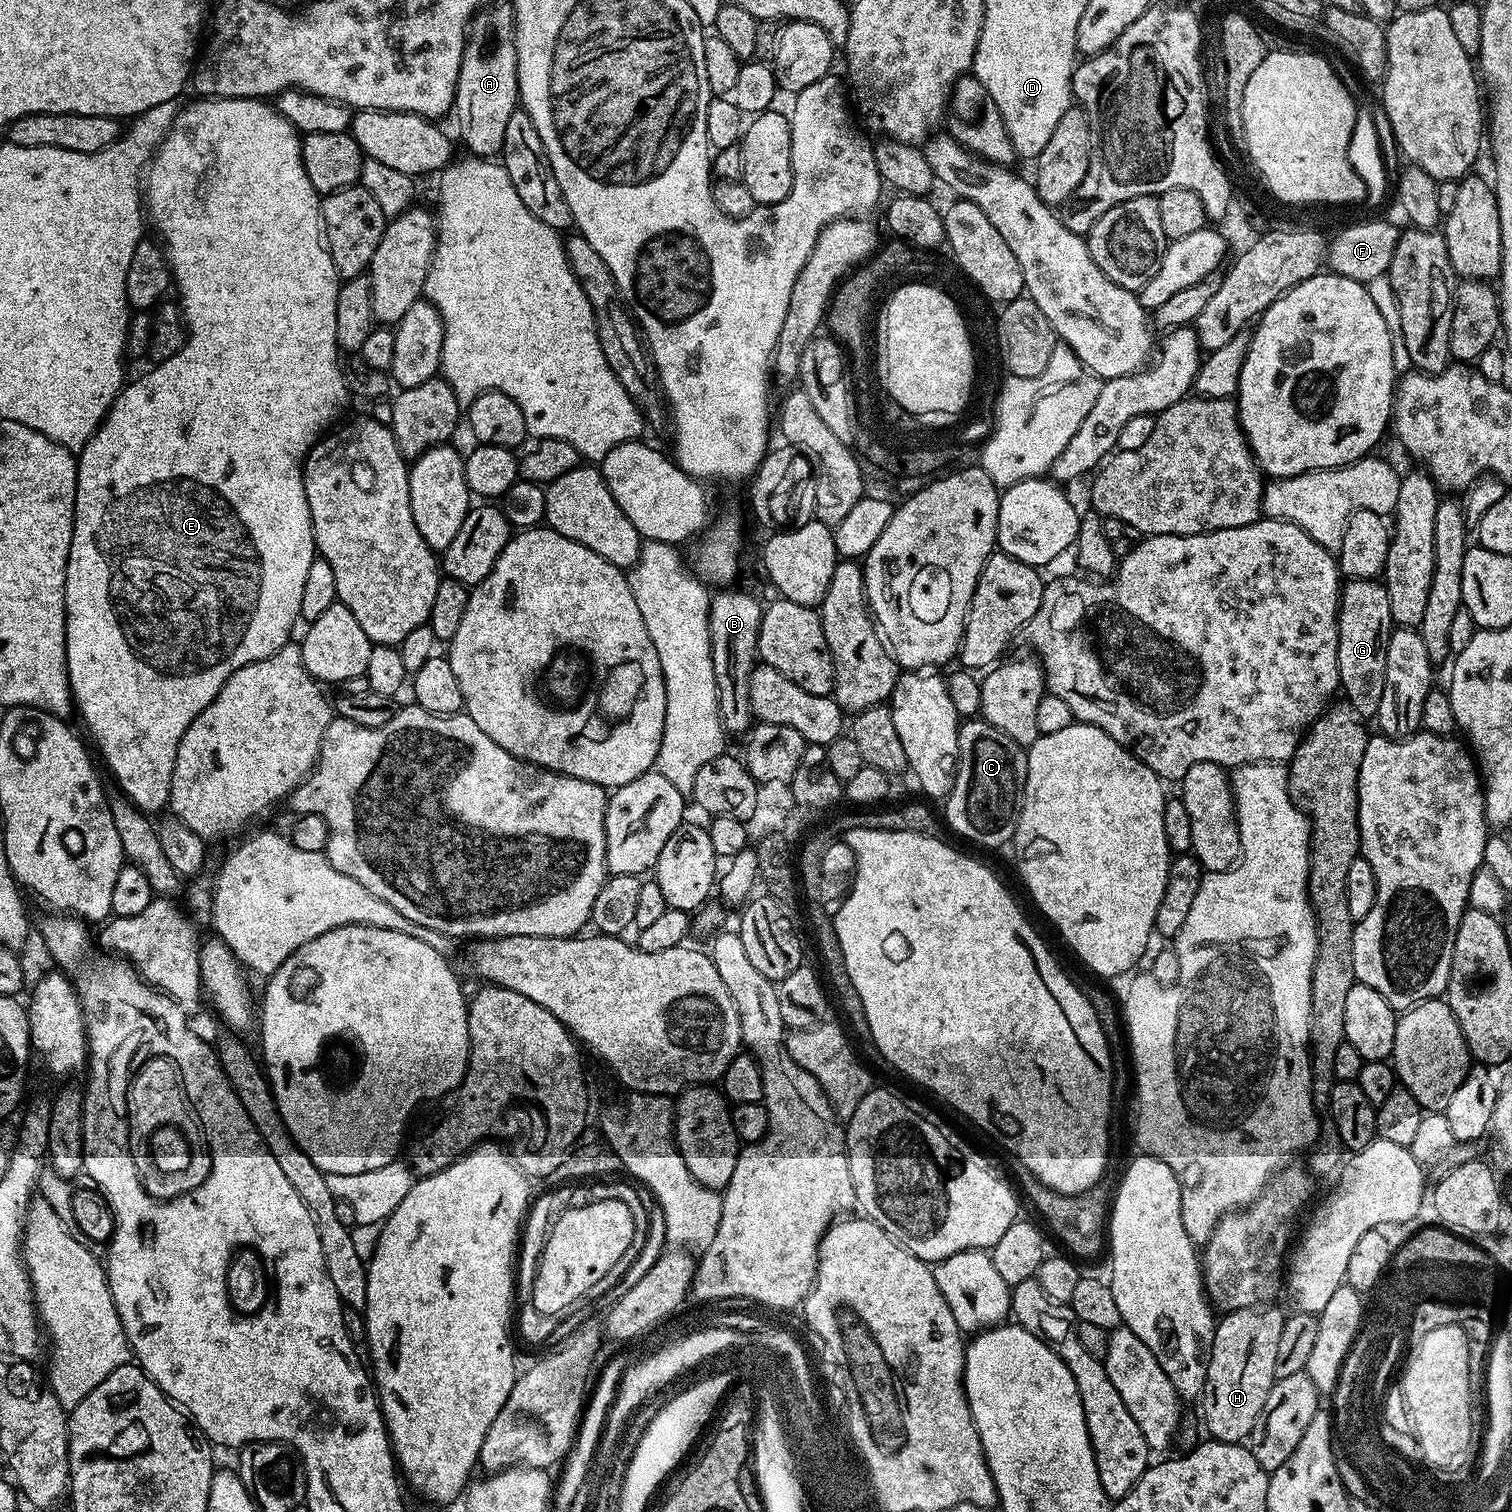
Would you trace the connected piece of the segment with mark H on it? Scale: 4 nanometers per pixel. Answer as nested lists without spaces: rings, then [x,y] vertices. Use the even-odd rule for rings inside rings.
[[[1272,1304],[1239,1308],[1219,1317],[1202,1393],[1204,1424],[1208,1427],[1207,1435],[1211,1439],[1221,1440],[1227,1444],[1239,1444],[1247,1441],[1254,1430],[1254,1422],[1258,1422],[1258,1414],[1262,1414],[1262,1406],[1266,1406],[1266,1398],[1277,1382],[1274,1362],[1278,1362],[1278,1341],[1282,1339],[1285,1319],[1285,1313],[1280,1313]]]

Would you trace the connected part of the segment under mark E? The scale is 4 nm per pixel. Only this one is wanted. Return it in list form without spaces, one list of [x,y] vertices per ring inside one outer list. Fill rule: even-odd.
[[[200,98],[197,101],[197,104],[192,104],[189,108],[181,107],[177,111],[176,121],[173,122],[172,129],[164,135],[164,141],[160,143],[159,148],[155,149],[150,161],[150,167],[146,172],[146,212],[150,217],[151,227],[153,224],[160,231],[161,237],[159,236],[159,239],[162,241],[162,247],[168,257],[168,267],[172,270],[174,292],[180,295],[178,303],[180,311],[184,313],[184,325],[188,327],[188,341],[184,343],[182,350],[178,350],[178,354],[174,354],[174,358],[149,367],[149,372],[145,376],[138,377],[133,384],[132,381],[125,383],[119,394],[116,395],[116,400],[112,403],[112,409],[105,414],[100,429],[84,443],[83,448],[79,449],[76,462],[74,530],[70,542],[68,565],[66,566],[66,582],[64,583],[66,666],[68,667],[75,711],[78,716],[80,712],[81,718],[84,719],[84,724],[88,727],[88,732],[92,735],[92,740],[96,743],[96,748],[100,751],[105,766],[112,771],[112,776],[116,779],[117,786],[120,787],[117,789],[145,814],[160,812],[163,808],[165,811],[169,807],[172,798],[172,775],[174,774],[174,762],[178,754],[178,742],[182,742],[182,734],[186,734],[190,722],[194,722],[194,718],[198,718],[198,714],[202,714],[202,710],[206,710],[206,706],[210,706],[210,702],[214,702],[218,690],[222,690],[222,686],[230,678],[230,674],[242,670],[242,666],[246,666],[250,662],[258,662],[262,658],[274,654],[283,644],[289,643],[291,636],[288,635],[291,634],[292,627],[298,624],[300,620],[302,589],[306,582],[306,573],[310,571],[310,562],[317,559],[318,556],[316,539],[312,533],[310,506],[306,502],[306,490],[304,489],[304,459],[308,457],[308,452],[315,446],[316,441],[321,439],[333,427],[332,419],[343,410],[344,403],[350,400],[348,383],[344,380],[342,360],[341,357],[336,357],[338,355],[336,346],[338,290],[342,278],[336,272],[332,255],[328,253],[328,246],[324,238],[324,230],[320,219],[321,193],[314,190],[314,186],[306,174],[306,166],[302,162],[301,133],[297,132],[294,125],[282,113],[277,112],[271,103],[260,98]]]

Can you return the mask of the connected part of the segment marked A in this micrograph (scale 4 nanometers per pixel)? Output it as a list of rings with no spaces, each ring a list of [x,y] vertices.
[[[511,3],[492,4],[479,9],[468,25],[462,66],[458,70],[454,117],[460,123],[460,136],[473,156],[492,158],[503,149],[510,114],[518,110],[518,50],[516,11]]]

